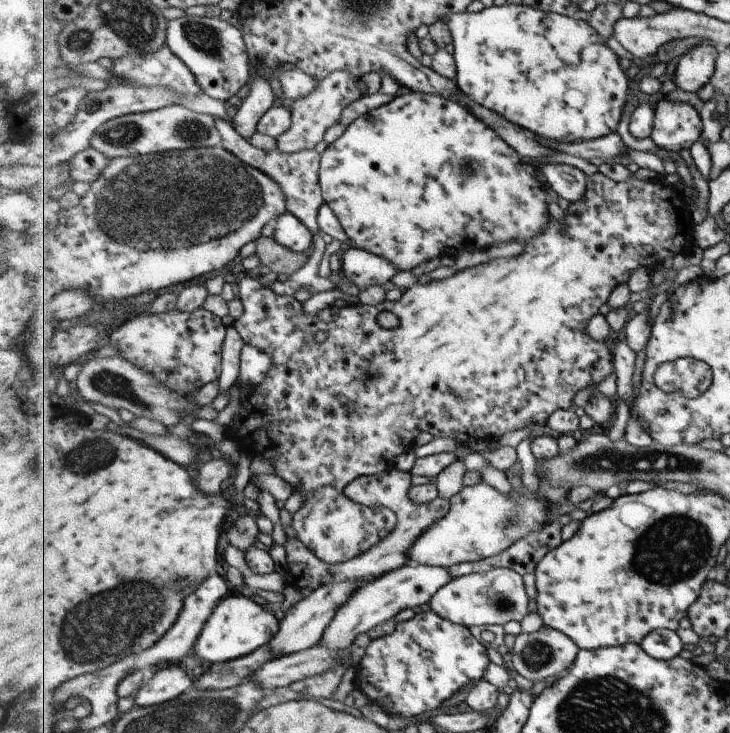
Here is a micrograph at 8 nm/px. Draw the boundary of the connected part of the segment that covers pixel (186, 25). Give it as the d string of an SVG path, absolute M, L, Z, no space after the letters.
M184 16L169 21L167 39L170 50L193 72L197 83L208 96L227 101L251 82L252 61L243 32L229 20Z

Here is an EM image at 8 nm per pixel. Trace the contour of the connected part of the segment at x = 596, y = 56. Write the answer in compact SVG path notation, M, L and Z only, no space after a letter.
M493 5L477 13L471 13L469 10L461 13L452 13L444 17L442 21L447 24L452 35L453 56L458 71L458 86L465 95L469 96L471 101L474 100L481 107L485 106L491 111L498 113L501 117L504 117L521 129L532 131L541 137L555 141L589 141L616 132L625 103L631 98L629 95L629 74L627 71L621 70L620 58L605 44L605 38L593 26L590 26L587 21L575 20L575 18L571 18L568 15L539 11L537 8L528 5L504 5L501 7Z

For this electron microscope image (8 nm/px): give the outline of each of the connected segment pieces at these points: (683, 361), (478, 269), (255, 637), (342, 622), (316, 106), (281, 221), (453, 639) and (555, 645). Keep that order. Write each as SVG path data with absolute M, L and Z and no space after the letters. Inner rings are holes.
M680 356L659 358L651 379L665 394L679 391L689 400L704 394L714 380L712 369L704 361Z
M596 173L595 175L588 176L587 191L585 192L585 195L579 201L573 202L571 204L563 204L563 206L565 211L563 222L550 219L548 221L548 225L544 229L544 233L540 233L539 236L533 237L533 242L527 241L525 243L525 250L523 250L523 254L521 254L521 256L517 256L517 258L497 258L497 260L491 260L491 262L487 262L487 264L481 264L481 266L475 266L475 268L463 269L449 278L443 278L443 280L430 280L428 283L423 284L423 286L415 284L413 287L409 287L403 291L402 299L398 302L389 302L389 300L386 300L382 304L376 306L365 305L364 303L359 302L354 305L346 304L342 308L337 308L337 306L333 305L330 308L327 308L322 314L308 316L304 314L303 306L301 306L302 303L299 302L297 298L294 298L292 295L279 295L277 292L274 292L271 287L261 286L261 284L259 284L259 280L257 280L257 274L255 276L247 276L240 282L239 299L244 306L244 312L240 319L236 320L233 325L242 335L243 341L246 344L249 344L253 347L258 347L259 350L264 351L269 355L273 355L275 367L274 370L268 375L268 378L259 386L259 390L257 390L257 387L253 389L249 385L245 385L243 388L241 388L241 383L239 382L235 384L235 387L239 390L239 397L242 402L240 402L240 410L237 418L233 419L226 428L226 436L229 438L229 440L236 442L240 449L245 449L251 456L259 455L262 458L270 461L276 469L275 475L287 482L293 491L300 491L305 494L306 500L303 502L301 508L299 508L299 510L293 515L293 527L295 528L297 537L301 540L301 542L311 548L311 550L313 550L313 552L315 552L320 559L323 559L324 562L327 562L328 564L341 564L343 562L348 562L349 560L368 552L373 546L376 546L380 541L383 541L390 533L393 533L393 530L396 530L398 517L395 515L395 511L383 507L378 503L369 504L353 501L351 498L349 498L347 489L357 478L379 475L380 473L385 473L395 468L397 455L403 454L403 452L407 451L408 449L412 449L415 446L416 437L422 431L427 433L430 432L434 438L455 438L455 440L463 445L471 444L471 442L474 441L488 444L491 442L491 440L497 440L498 438L501 438L501 436L503 436L505 433L511 432L512 430L517 430L517 428L523 428L523 426L527 426L527 424L531 423L535 423L536 426L538 426L537 433L541 431L547 431L549 418L552 417L557 410L573 408L573 404L578 393L589 389L593 385L599 385L602 381L605 381L615 370L615 360L611 352L612 345L614 345L614 338L610 337L604 342L596 342L593 341L593 338L590 338L590 335L588 334L588 323L592 321L597 314L599 314L599 308L601 308L601 306L608 304L608 301L613 295L615 288L618 288L621 284L628 284L630 279L633 277L633 274L637 270L645 268L651 272L654 272L659 268L662 268L663 264L667 263L669 260L672 260L678 254L684 255L690 250L690 248L696 246L696 235L694 233L696 232L697 224L693 219L692 204L691 200L689 200L689 194L675 188L675 184L673 185L673 181L669 179L639 180L639 178L631 176L628 180L625 180L625 182L615 182L615 180L611 180L611 178L603 176L603 174ZM383 310L387 310L395 314L397 318L399 318L399 326L391 330L383 330L383 328L377 324L377 316L379 316L379 312L383 312ZM321 331L327 333L328 335L327 339L323 343L317 342L317 332Z
M227 596L218 606L216 612L205 624L204 630L199 636L194 647L195 655L209 665L221 665L225 662L244 658L256 653L264 645L272 642L273 638L280 633L280 622L267 612L267 608L261 608L261 601L255 597Z
M407 564L401 569L367 583L337 612L319 645L331 649L351 649L356 637L365 635L371 628L396 618L403 610L430 605L433 596L452 580L449 567Z
M337 70L329 77L318 80L318 86L313 93L299 98L291 105L292 126L287 133L276 139L278 148L285 153L301 153L316 149L322 142L322 138L325 138L327 130L340 123L344 111L365 95L360 90L359 80L347 70Z
M287 212L276 221L274 238L285 248L303 253L314 246L312 232L295 215Z
M431 610L417 614L412 620L397 623L391 635L374 639L367 646L358 664L358 673L363 676L361 689L391 716L419 716L439 708L463 688L483 681L491 665L487 649L468 627L440 618Z
M542 627L532 634L520 634L515 639L513 652L507 658L507 663L525 679L535 682L549 680L553 676L561 676L565 670L570 671L580 654L580 647L563 632L550 627Z

